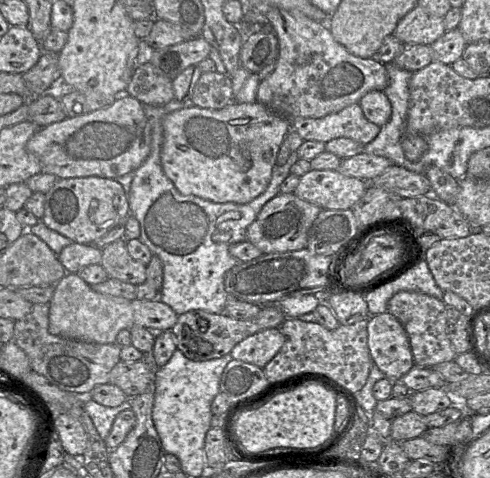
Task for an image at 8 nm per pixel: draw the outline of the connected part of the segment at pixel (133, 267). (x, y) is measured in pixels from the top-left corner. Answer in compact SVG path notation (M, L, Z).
M119 239L102 249L101 265L109 278L136 286L146 282L147 266L130 256L127 241L124 239Z

